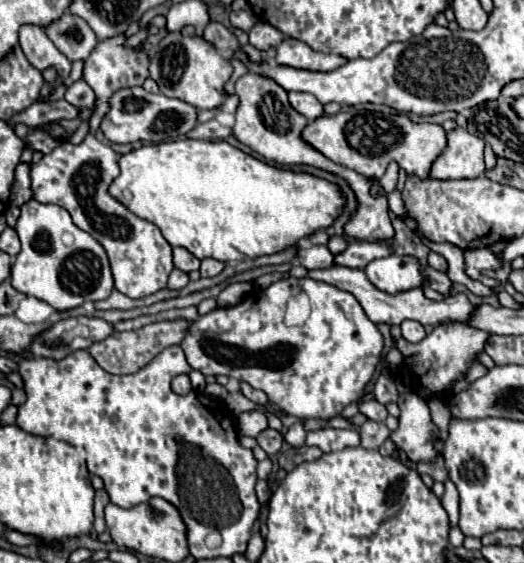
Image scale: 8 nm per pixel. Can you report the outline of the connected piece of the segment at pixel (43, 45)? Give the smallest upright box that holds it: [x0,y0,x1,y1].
[19,25,71,79]

